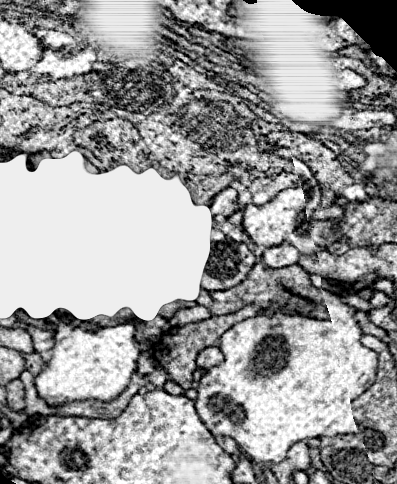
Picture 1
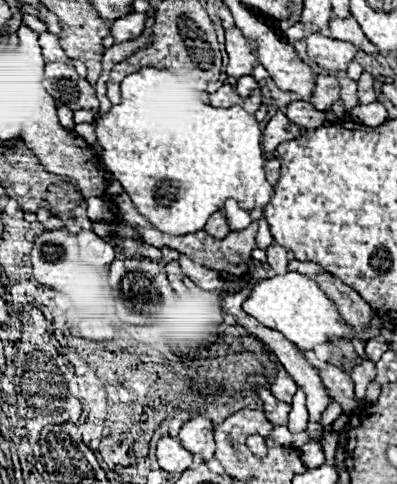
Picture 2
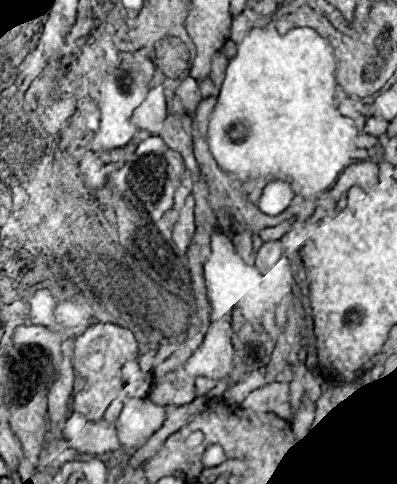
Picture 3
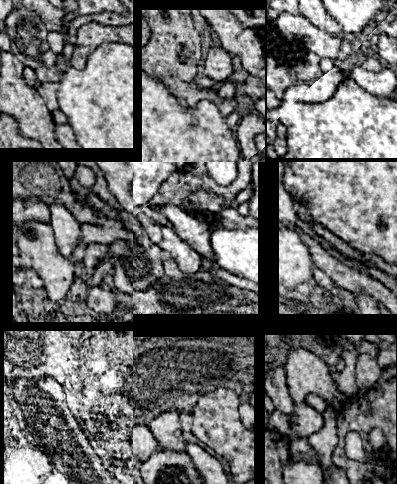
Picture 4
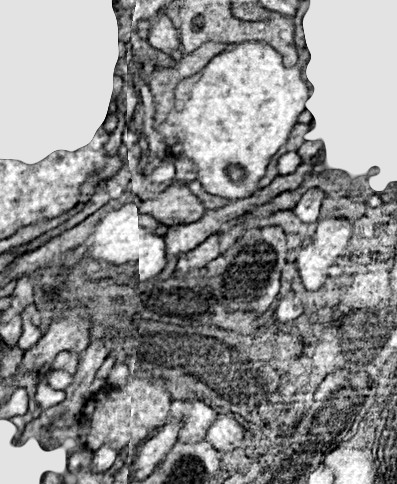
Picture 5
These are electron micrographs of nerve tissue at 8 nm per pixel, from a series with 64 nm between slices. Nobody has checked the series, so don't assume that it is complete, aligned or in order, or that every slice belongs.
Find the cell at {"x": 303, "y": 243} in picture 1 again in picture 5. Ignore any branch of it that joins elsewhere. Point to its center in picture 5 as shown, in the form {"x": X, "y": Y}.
{"x": 330, "y": 242}

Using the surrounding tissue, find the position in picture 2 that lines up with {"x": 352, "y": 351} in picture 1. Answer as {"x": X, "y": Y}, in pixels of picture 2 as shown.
{"x": 135, "y": 103}

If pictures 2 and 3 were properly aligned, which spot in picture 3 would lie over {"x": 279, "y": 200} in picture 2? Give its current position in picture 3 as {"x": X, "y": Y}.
{"x": 311, "y": 222}

